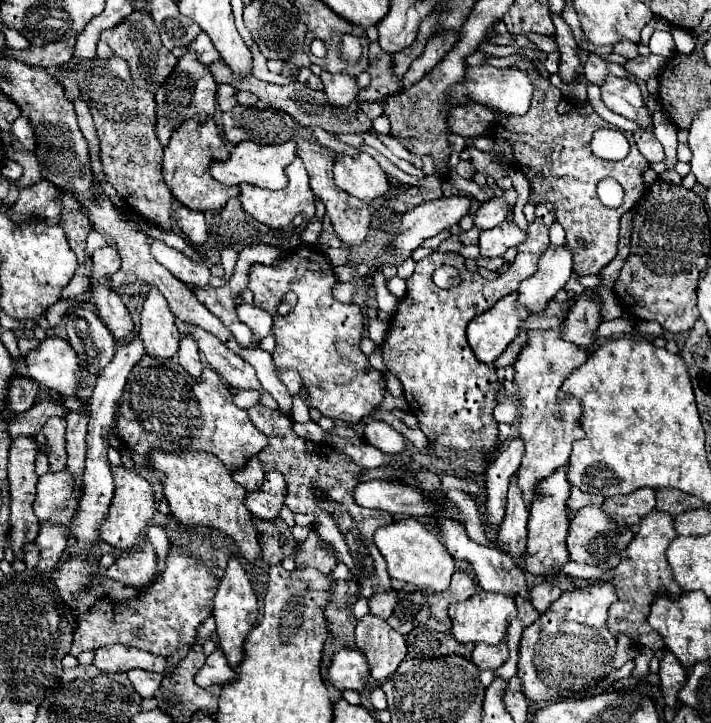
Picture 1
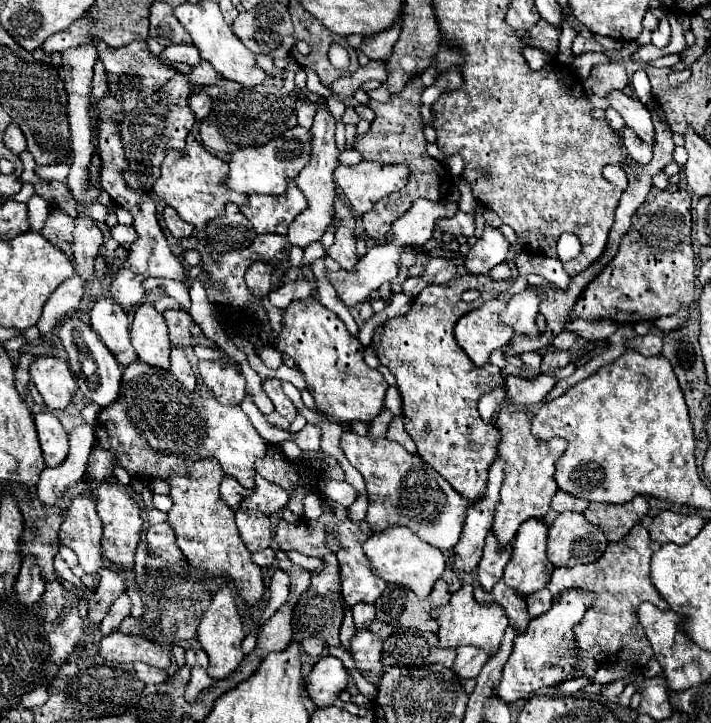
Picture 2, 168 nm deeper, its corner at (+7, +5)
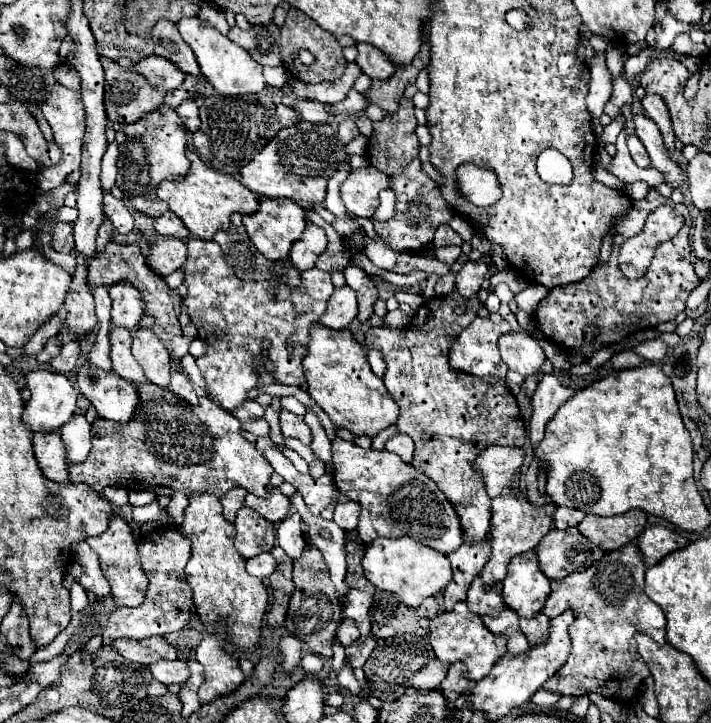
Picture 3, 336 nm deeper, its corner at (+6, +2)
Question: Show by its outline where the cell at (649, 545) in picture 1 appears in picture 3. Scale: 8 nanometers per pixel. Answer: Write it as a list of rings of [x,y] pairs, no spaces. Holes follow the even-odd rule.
[[[626,544],[614,552],[606,552],[602,556],[602,560],[594,562],[588,570],[570,574],[568,578],[562,578],[560,582],[550,582],[552,592],[544,604],[544,614],[548,618],[554,618],[554,616],[564,614],[566,610],[572,610],[576,614],[576,620],[572,622],[572,626],[568,630],[568,636],[572,642],[572,654],[570,654],[568,662],[558,670],[558,674],[542,684],[544,690],[556,692],[560,696],[584,696],[590,692],[598,692],[604,698],[610,698],[618,704],[632,704],[640,684],[650,676],[648,664],[636,652],[634,634],[642,632],[642,634],[650,636],[654,642],[658,642],[660,646],[666,644],[666,630],[664,630],[666,616],[660,610],[660,606],[656,606],[644,594],[644,570],[646,570],[646,566],[642,562],[638,546]]]

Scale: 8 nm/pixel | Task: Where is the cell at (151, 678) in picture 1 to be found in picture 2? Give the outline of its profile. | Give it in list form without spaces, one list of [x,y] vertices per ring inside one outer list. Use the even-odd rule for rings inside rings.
[[[135,663],[133,667],[135,667],[135,675],[137,675],[145,685],[149,685],[149,683],[163,683],[163,681],[167,679],[167,671],[163,671],[163,669],[149,667],[149,665],[145,665],[145,663]]]

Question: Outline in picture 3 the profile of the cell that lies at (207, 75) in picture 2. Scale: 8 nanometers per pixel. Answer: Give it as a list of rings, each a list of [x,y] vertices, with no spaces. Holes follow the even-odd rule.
[[[100,58],[106,74],[106,114],[110,122],[132,124],[162,104],[164,92],[158,92],[148,80],[132,70],[120,68],[114,60]]]

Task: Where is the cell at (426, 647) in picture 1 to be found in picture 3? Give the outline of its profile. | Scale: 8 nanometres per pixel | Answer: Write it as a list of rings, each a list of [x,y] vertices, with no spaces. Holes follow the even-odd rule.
[[[400,636],[378,640],[370,658],[364,664],[364,674],[368,680],[368,688],[372,696],[386,702],[386,698],[400,698],[408,688],[416,688],[418,692],[436,690],[440,682],[446,678],[448,666],[444,666],[428,646],[428,640],[422,636]]]

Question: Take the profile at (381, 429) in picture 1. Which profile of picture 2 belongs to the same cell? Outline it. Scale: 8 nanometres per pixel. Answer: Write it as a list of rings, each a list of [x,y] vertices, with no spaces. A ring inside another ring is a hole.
[[[353,431],[343,435],[341,447],[349,463],[365,477],[369,493],[369,511],[365,521],[371,531],[377,533],[391,525],[407,525],[419,539],[439,547],[441,551],[451,551],[457,545],[467,501],[417,453],[409,453],[399,443],[385,437],[361,437]]]

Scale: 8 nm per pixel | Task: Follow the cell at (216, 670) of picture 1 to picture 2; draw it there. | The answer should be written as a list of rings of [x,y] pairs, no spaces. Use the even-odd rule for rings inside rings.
[[[197,647],[197,661],[191,669],[191,679],[189,679],[189,685],[187,685],[187,691],[185,691],[187,701],[195,701],[199,691],[203,691],[205,687],[211,687],[215,683],[215,679],[209,677],[207,669],[209,669],[209,657],[201,647]]]

